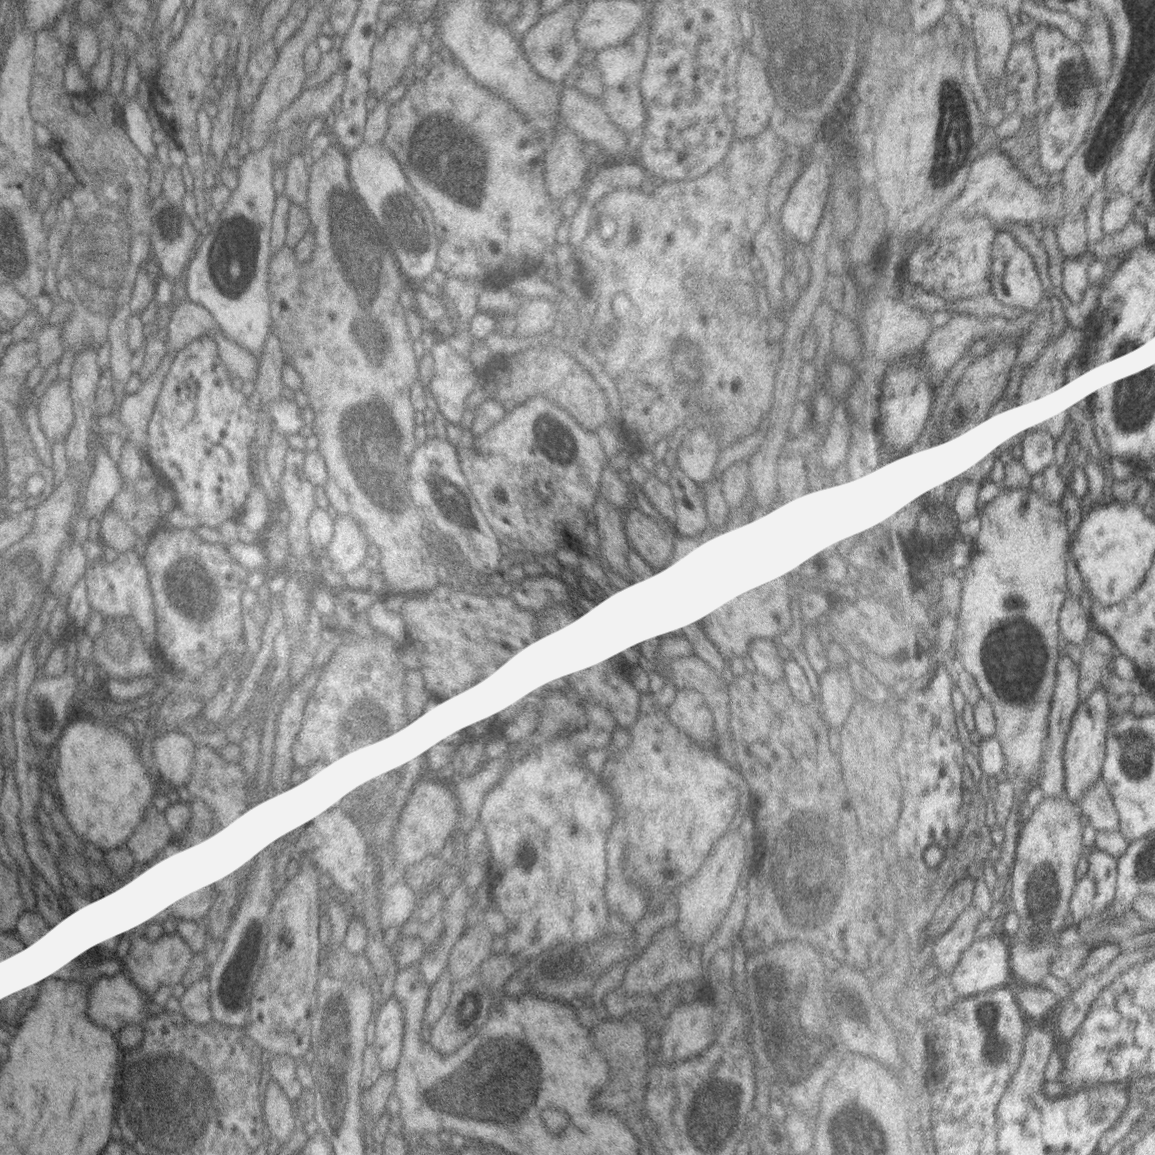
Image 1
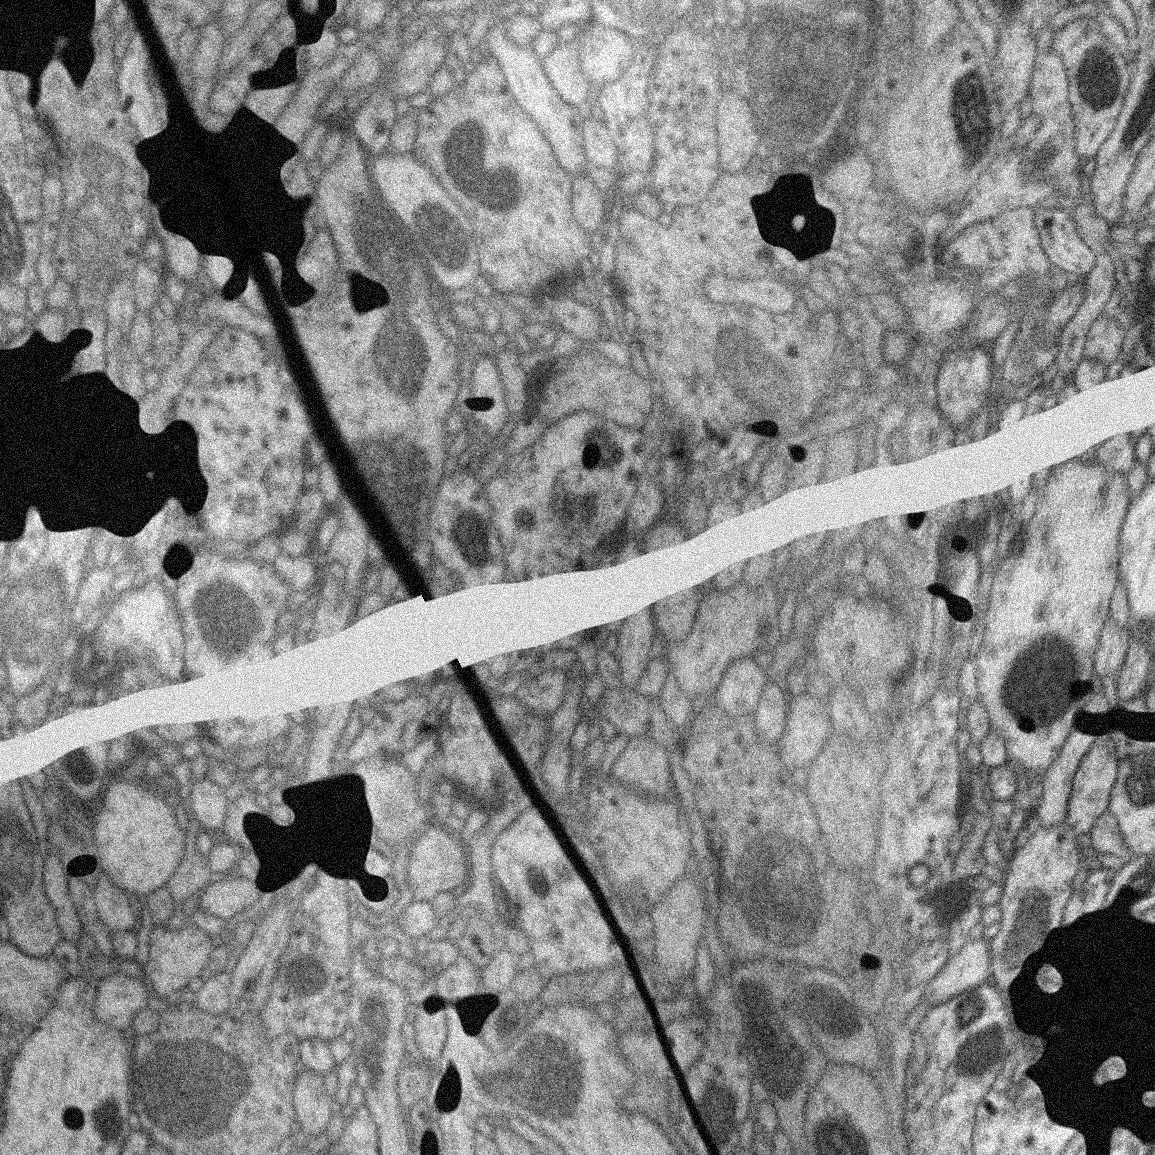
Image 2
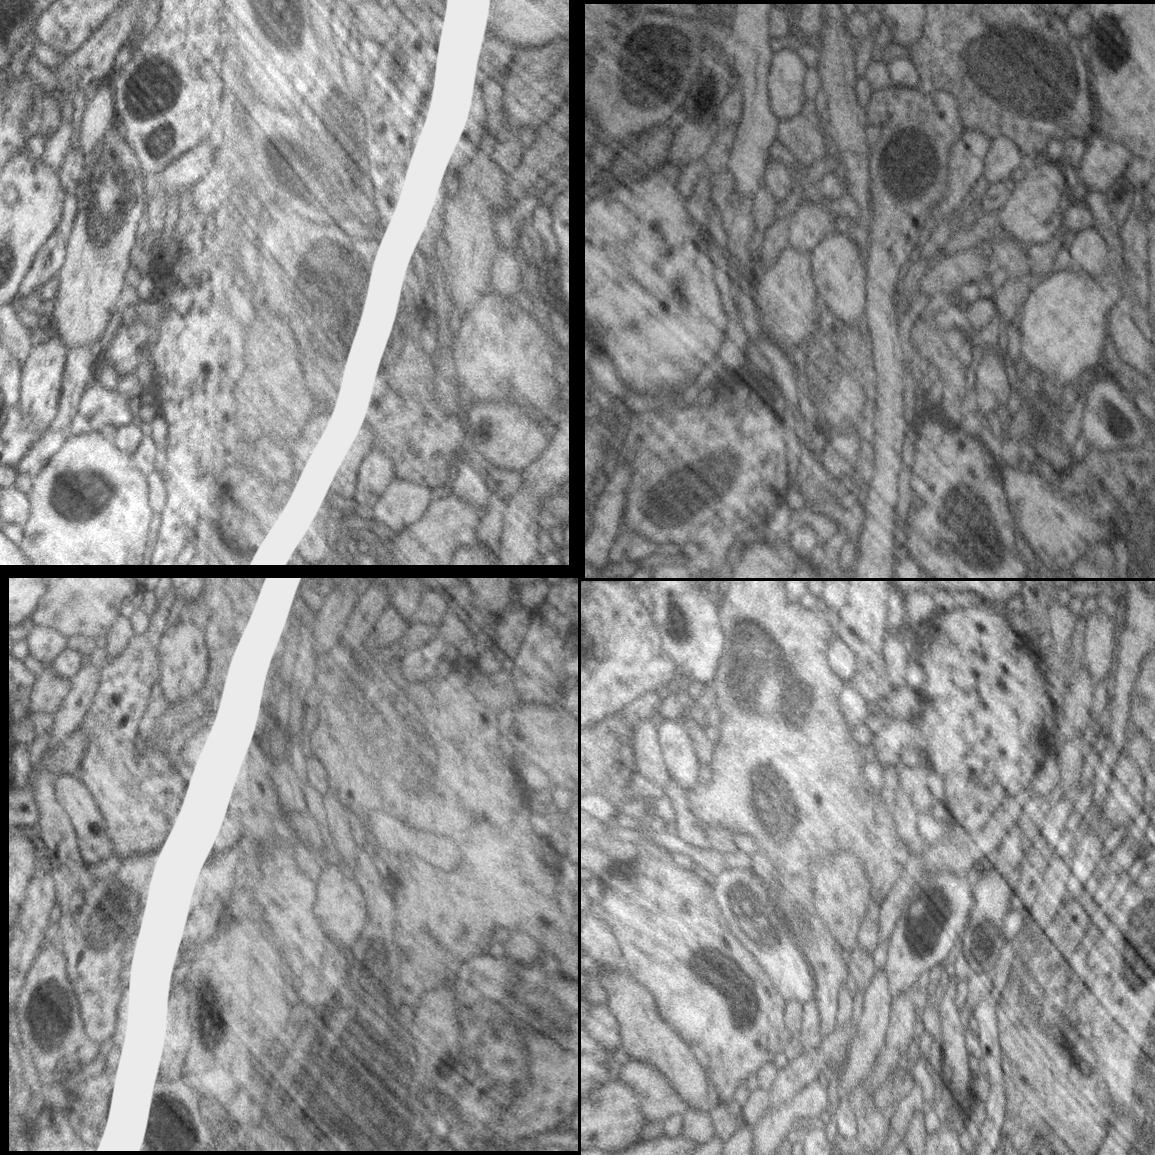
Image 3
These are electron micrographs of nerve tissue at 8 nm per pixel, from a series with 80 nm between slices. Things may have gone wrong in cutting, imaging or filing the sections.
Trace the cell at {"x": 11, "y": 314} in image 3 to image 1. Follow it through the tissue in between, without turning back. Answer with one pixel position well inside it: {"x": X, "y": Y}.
{"x": 1098, "y": 805}

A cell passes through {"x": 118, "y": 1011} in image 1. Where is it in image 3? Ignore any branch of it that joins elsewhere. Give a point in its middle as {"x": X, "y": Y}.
{"x": 1105, "y": 161}

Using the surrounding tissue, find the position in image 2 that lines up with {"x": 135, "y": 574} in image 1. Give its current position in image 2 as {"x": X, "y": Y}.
{"x": 162, "y": 593}

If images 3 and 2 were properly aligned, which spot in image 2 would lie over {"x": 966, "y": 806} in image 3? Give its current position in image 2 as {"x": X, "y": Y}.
{"x": 245, "y": 356}

